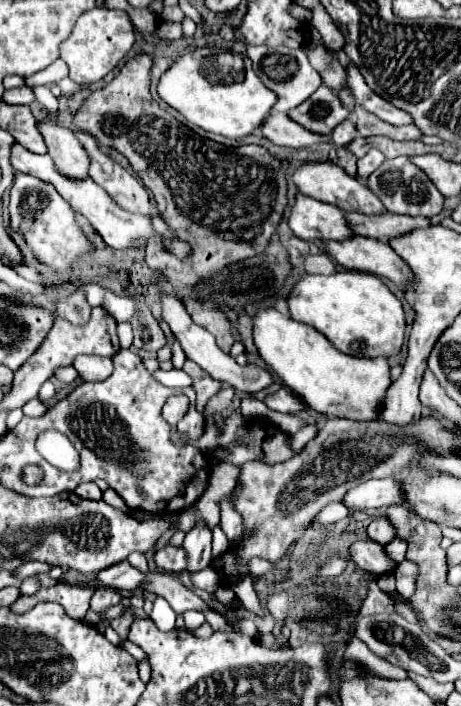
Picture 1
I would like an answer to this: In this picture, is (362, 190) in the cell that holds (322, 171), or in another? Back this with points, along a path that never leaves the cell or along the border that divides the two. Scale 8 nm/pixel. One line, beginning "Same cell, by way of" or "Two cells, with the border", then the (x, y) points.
Same cell, by way of (342, 181)

